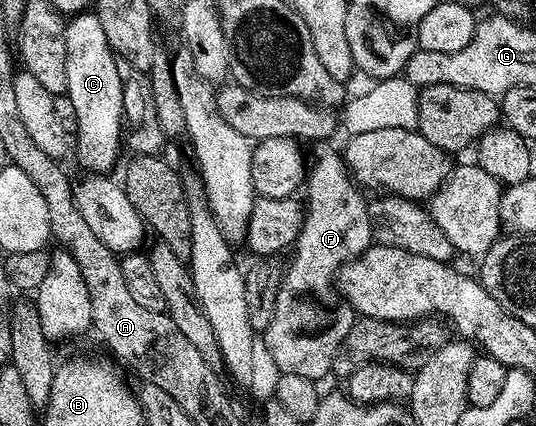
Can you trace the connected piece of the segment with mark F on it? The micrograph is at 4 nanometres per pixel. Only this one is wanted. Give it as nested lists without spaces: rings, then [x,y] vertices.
[[[318,140],[312,144],[313,149],[309,152],[305,182],[307,201],[305,200],[303,205],[303,225],[292,248],[292,257],[282,272],[275,312],[261,337],[262,344],[264,341],[280,374],[299,375],[312,381],[320,381],[319,379],[330,374],[336,351],[357,320],[353,307],[340,298],[340,292],[335,284],[337,272],[350,260],[361,256],[374,242],[368,200],[364,199],[361,195],[362,190],[353,182],[344,156],[330,145],[331,143],[326,140]]]

